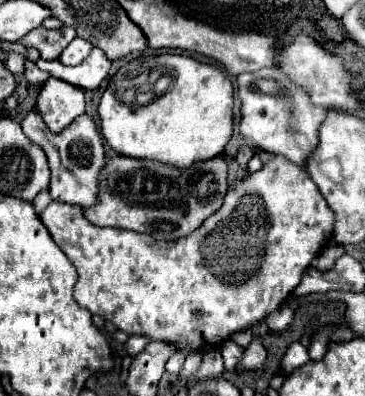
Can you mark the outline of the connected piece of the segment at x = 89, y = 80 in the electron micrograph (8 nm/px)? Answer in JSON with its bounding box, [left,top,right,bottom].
[36,48,112,90]

